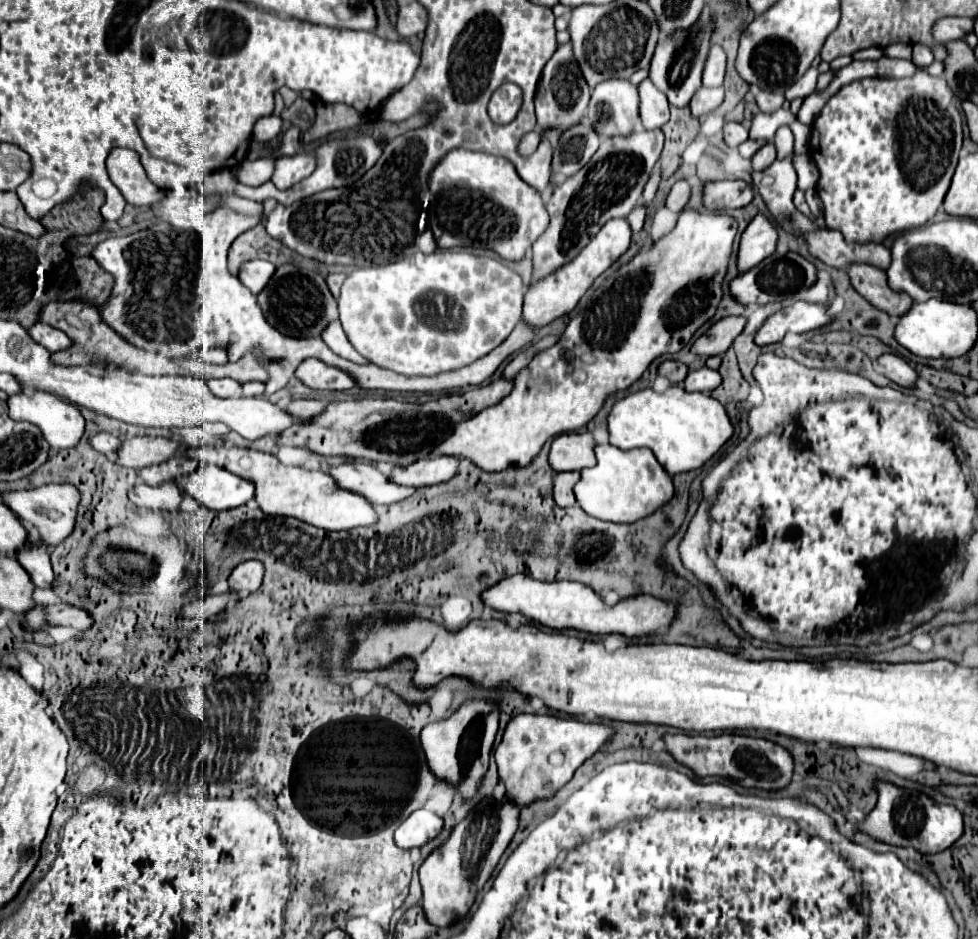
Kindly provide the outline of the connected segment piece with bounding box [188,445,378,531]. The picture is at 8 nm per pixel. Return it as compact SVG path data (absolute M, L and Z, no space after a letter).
M224 445L212 447L192 447L188 455L202 461L224 467L226 471L250 479L256 485L256 501L266 515L284 515L306 521L308 525L326 529L326 531L348 531L356 527L372 527L378 521L374 505L366 503L362 495L346 491L334 483L334 477L322 471L310 471L296 465L284 465L278 457L262 453L256 449L228 449Z

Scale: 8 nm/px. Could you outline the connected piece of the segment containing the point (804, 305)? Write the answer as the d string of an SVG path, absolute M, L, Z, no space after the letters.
M794 301L792 305L782 307L776 315L768 317L766 323L756 333L758 345L780 343L786 333L808 333L818 327L832 323L834 317L828 313L828 305L808 303L808 301Z

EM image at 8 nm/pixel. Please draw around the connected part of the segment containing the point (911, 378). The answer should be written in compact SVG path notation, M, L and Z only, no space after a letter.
M884 353L878 357L878 365L884 367L884 375L894 381L896 385L900 387L914 387L914 381L916 381L916 371L904 361L900 359L898 355L892 355L892 353Z

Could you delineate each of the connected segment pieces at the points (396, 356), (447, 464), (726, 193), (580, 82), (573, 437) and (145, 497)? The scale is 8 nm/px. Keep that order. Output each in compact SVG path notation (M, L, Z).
M438 249L430 255L414 253L406 259L378 265L356 267L344 281L338 309L340 323L354 345L370 363L388 367L404 375L436 375L474 363L496 349L518 325L522 317L524 283L522 277L500 259L472 255L460 249Z
M454 455L442 457L426 457L408 467L394 467L390 471L390 479L400 485L410 487L424 487L424 485L438 485L450 481L458 473L460 459Z
M712 181L704 187L704 205L708 209L738 209L746 207L754 199L750 183L736 181Z
M572 43L560 45L556 49L556 53L552 55L552 59L546 63L542 77L540 77L540 83L538 83L536 117L538 117L540 129L550 129L550 127L568 129L568 127L576 125L578 121L584 119L584 113L588 109L588 101L590 101L588 83L578 67L578 61L574 59Z
M566 433L552 441L548 463L552 471L580 471L594 467L594 439L590 433Z
M138 483L130 493L130 501L142 509L158 509L158 511L178 511L184 501L184 491L176 483L162 483L158 487L150 487L146 483Z

